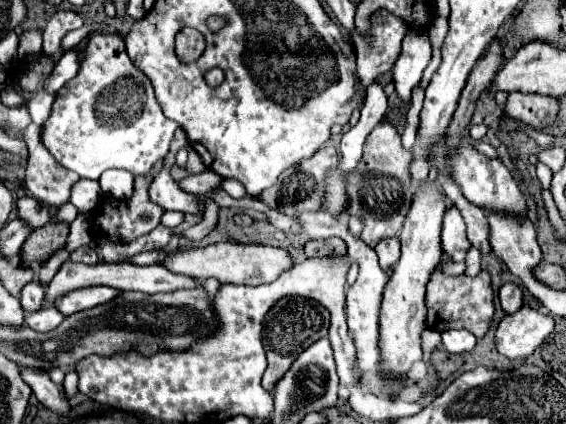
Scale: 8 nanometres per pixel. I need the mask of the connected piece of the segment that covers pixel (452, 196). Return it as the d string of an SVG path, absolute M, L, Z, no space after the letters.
M441 174L439 184L443 186L443 192L451 200L451 204L457 206L457 210L461 212L465 226L467 226L467 238L469 238L471 246L481 250L481 254L489 254L491 252L491 248L489 248L489 224L487 224L483 210L479 206L473 206L461 194L461 190L457 190L457 186L453 186L453 180L449 178L449 174Z

